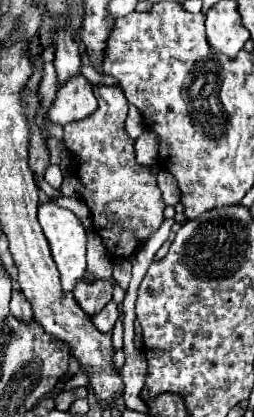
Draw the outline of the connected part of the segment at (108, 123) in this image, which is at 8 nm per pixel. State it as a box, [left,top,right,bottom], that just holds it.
[64,86,164,258]

